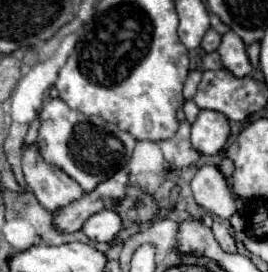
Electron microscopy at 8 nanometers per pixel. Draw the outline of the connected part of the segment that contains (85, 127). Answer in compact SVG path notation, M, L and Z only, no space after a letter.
M49 99L41 109L41 127L37 137L37 147L45 161L63 169L71 179L75 179L83 191L91 191L97 183L115 175L131 157L135 147L135 137L117 129L113 123L101 117L89 117L67 107L61 99Z

